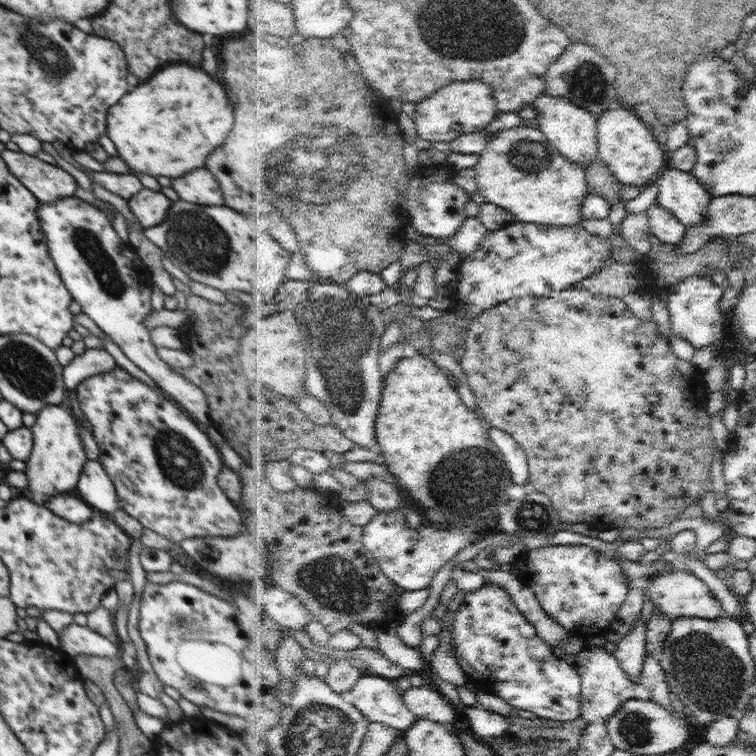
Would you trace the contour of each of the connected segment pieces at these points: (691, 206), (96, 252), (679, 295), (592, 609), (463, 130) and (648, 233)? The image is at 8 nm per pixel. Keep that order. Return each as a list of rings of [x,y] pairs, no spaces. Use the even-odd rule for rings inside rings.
[[[670,167],[658,183],[661,188],[658,202],[672,210],[686,226],[700,226],[708,216],[712,196],[696,178],[695,171]]]
[[[72,196],[60,198],[52,204],[39,204],[37,207],[40,227],[46,237],[46,245],[50,257],[55,262],[56,269],[64,281],[66,288],[70,291],[73,300],[81,306],[81,312],[88,314],[96,323],[96,326],[105,332],[120,347],[120,350],[130,359],[140,370],[143,370],[154,380],[165,395],[174,400],[182,409],[186,410],[202,427],[211,424],[208,409],[210,406],[204,394],[194,386],[190,380],[182,378],[180,374],[174,372],[173,368],[166,364],[155,350],[150,340],[150,329],[144,326],[144,320],[153,308],[150,304],[150,294],[153,288],[151,274],[140,260],[138,254],[116,233],[112,227],[111,220],[107,218],[107,213],[95,207],[94,204],[84,202],[84,200]]]
[[[693,277],[674,286],[668,302],[672,313],[672,334],[690,340],[697,349],[720,342],[724,336],[724,318],[720,312],[722,294],[724,292],[708,277]]]
[[[551,546],[537,550],[528,549],[518,557],[515,566],[518,576],[536,591],[537,597],[543,604],[547,614],[550,614],[559,624],[559,628],[570,630],[573,636],[580,637],[589,642],[601,641],[605,638],[614,620],[618,619],[620,610],[627,601],[630,589],[630,578],[620,562],[610,556],[602,554],[590,546]]]
[[[456,81],[440,89],[438,93],[417,105],[414,115],[417,133],[422,139],[433,142],[452,143],[458,138],[484,131],[501,113],[494,88],[486,82]]]
[[[628,214],[622,224],[622,236],[641,256],[648,256],[653,248],[650,214]]]

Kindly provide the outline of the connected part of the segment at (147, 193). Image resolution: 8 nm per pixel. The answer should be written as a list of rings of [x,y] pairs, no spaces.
[[[148,188],[134,194],[127,202],[136,220],[144,229],[162,224],[164,218],[166,218],[166,212],[173,203],[164,194],[152,192]]]

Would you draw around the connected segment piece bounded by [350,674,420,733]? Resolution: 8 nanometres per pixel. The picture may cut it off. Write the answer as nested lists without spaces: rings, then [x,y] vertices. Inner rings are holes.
[[[366,674],[350,693],[356,706],[371,722],[384,722],[405,733],[420,718],[406,704],[404,693],[395,680],[378,674]]]

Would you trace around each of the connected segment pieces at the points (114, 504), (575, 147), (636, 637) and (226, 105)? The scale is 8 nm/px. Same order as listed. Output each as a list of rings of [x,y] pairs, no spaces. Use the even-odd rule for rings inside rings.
[[[98,460],[83,463],[76,492],[98,514],[113,514],[121,509],[116,489]]]
[[[544,92],[535,104],[538,109],[540,129],[548,136],[566,158],[570,158],[576,164],[589,168],[599,158],[599,115],[594,114],[566,96],[552,96]]]
[[[640,620],[638,627],[634,628],[622,643],[618,643],[615,651],[617,658],[622,663],[624,670],[630,674],[634,682],[640,682],[646,666],[648,656],[648,624]]]
[[[170,64],[108,109],[106,136],[134,172],[160,176],[162,170],[162,176],[178,178],[204,166],[206,156],[226,140],[232,122],[234,112],[220,82],[188,64]]]

